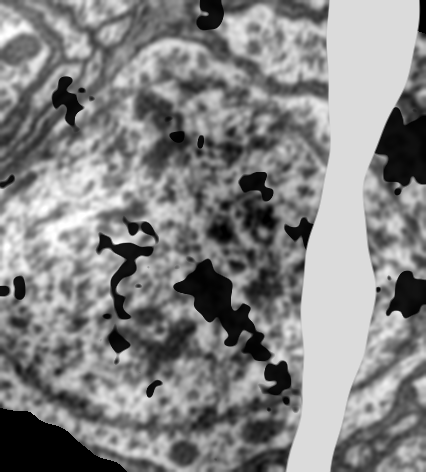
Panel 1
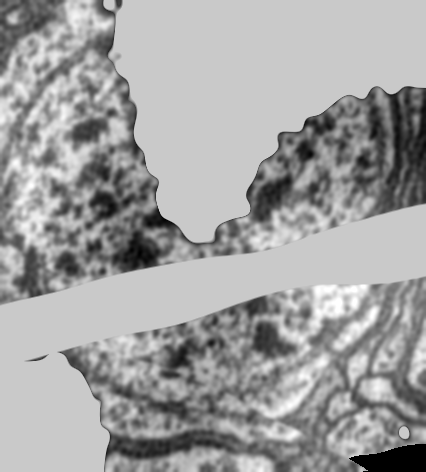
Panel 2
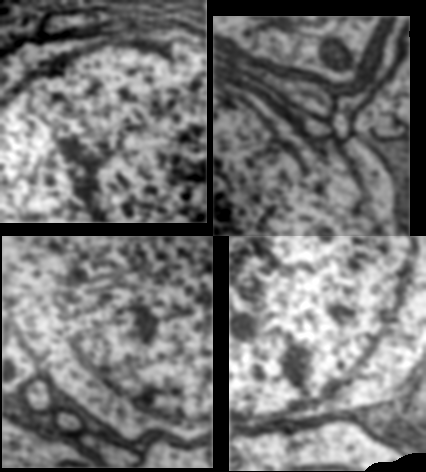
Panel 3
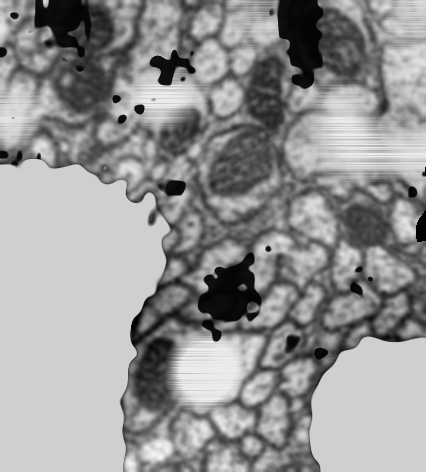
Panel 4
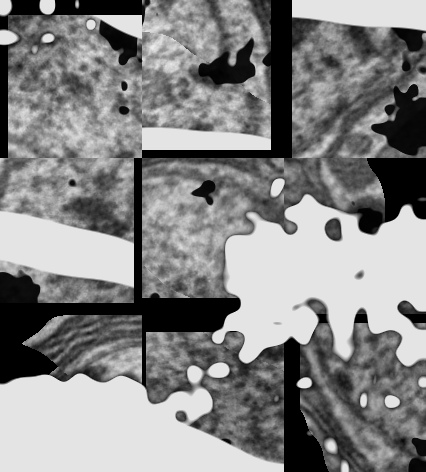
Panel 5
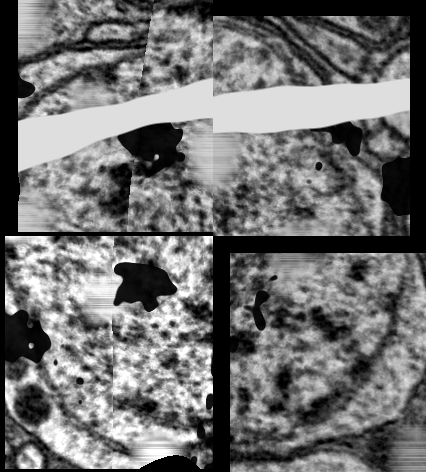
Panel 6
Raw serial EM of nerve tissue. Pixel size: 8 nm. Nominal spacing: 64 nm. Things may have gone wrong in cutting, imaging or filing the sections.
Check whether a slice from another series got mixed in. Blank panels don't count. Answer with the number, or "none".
4

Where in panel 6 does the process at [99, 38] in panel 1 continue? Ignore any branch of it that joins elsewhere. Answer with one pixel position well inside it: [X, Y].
[386, 145]

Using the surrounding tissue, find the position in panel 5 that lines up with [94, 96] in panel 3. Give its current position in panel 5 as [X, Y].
[66, 159]

